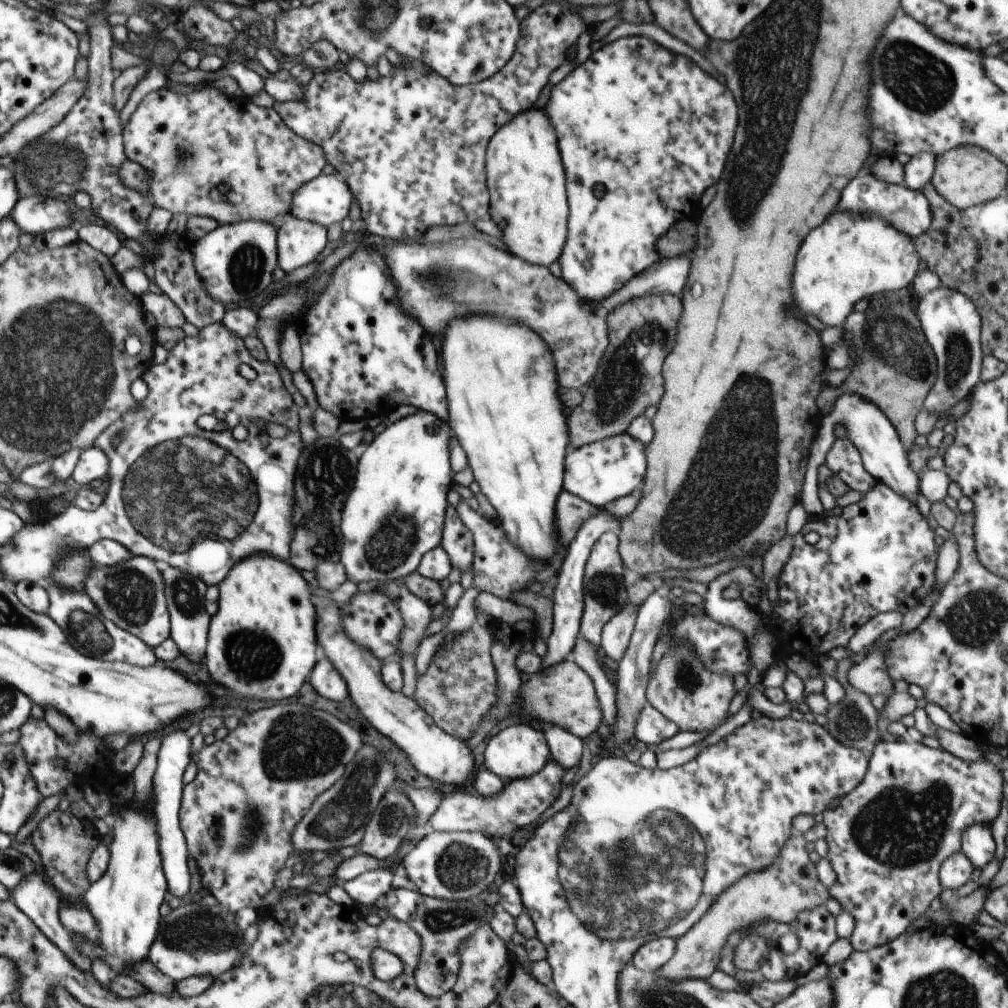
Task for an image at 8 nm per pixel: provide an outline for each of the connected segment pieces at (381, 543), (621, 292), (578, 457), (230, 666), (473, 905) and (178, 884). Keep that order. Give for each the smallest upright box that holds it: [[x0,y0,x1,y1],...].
[[340,409,454,582],[366,236,693,389],[563,432,647,510],[205,553,317,706],[385,889,493,997],[153,732,190,896]]

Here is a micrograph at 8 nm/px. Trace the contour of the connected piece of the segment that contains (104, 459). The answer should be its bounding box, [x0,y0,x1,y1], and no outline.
[72,444,108,487]

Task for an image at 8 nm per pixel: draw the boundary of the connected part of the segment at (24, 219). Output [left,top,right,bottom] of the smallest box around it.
[10,195,76,235]

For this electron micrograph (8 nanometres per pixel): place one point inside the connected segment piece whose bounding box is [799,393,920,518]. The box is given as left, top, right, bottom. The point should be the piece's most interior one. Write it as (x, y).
(884, 457)

